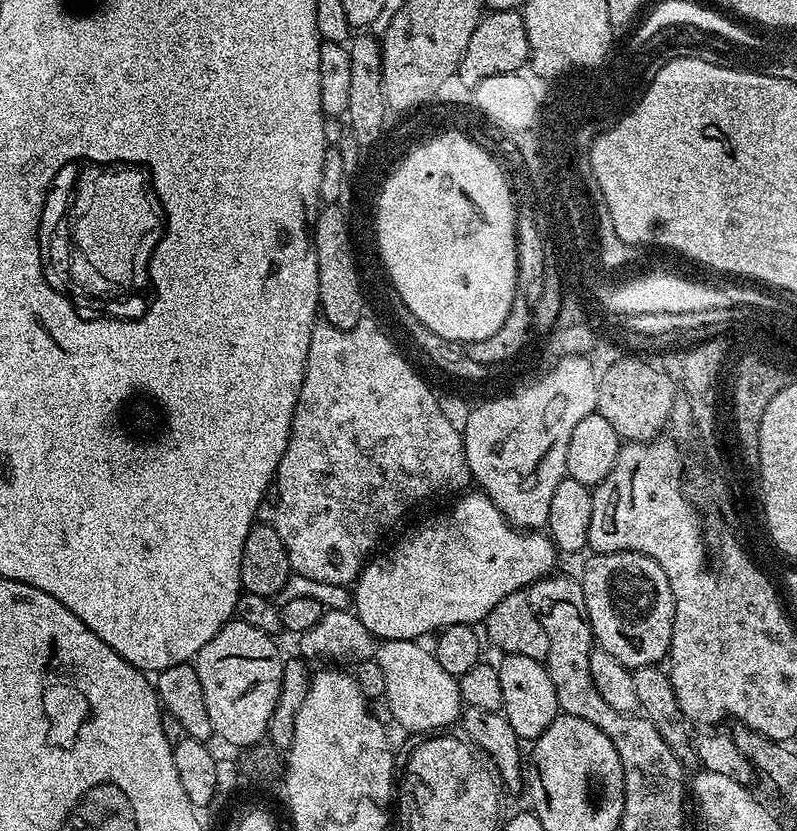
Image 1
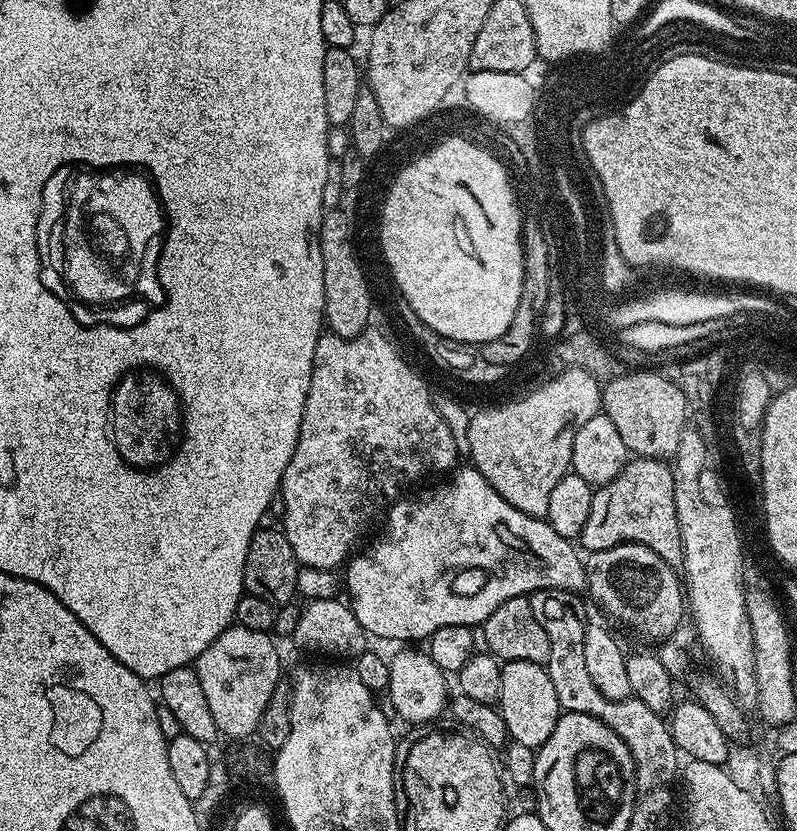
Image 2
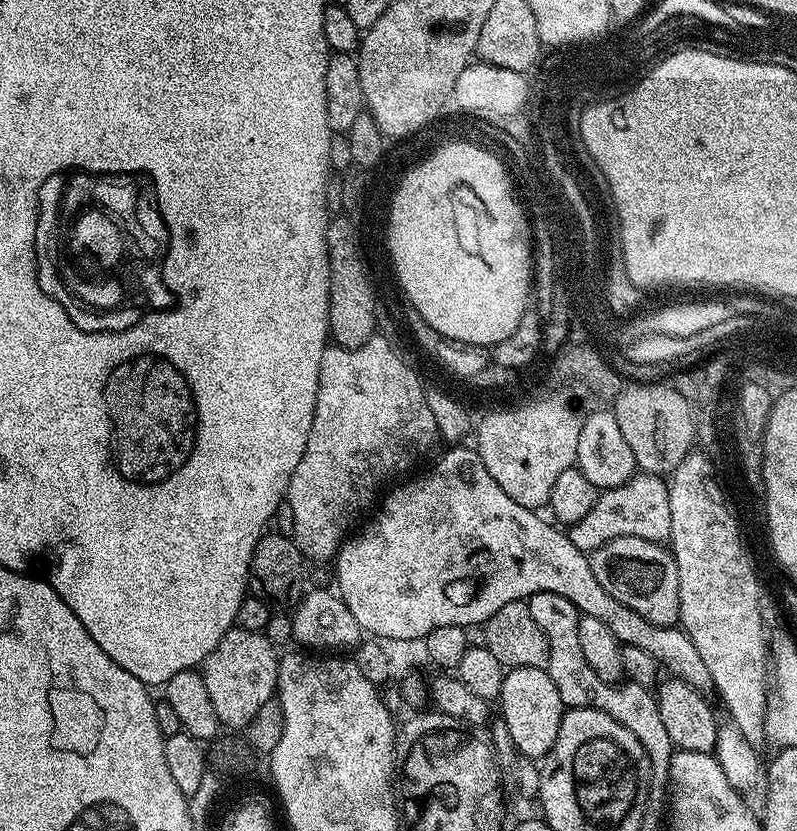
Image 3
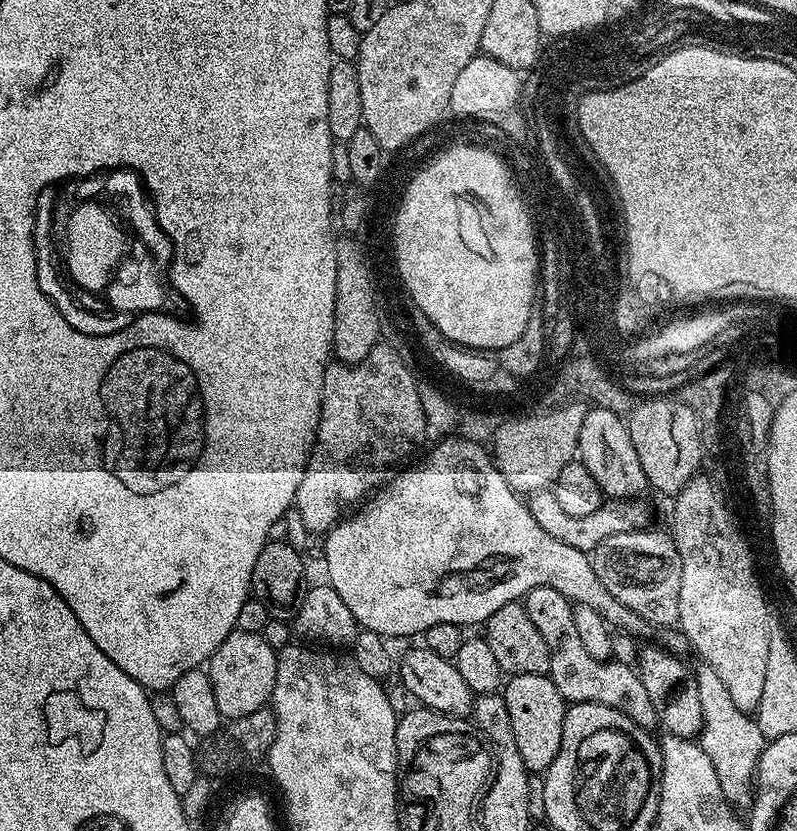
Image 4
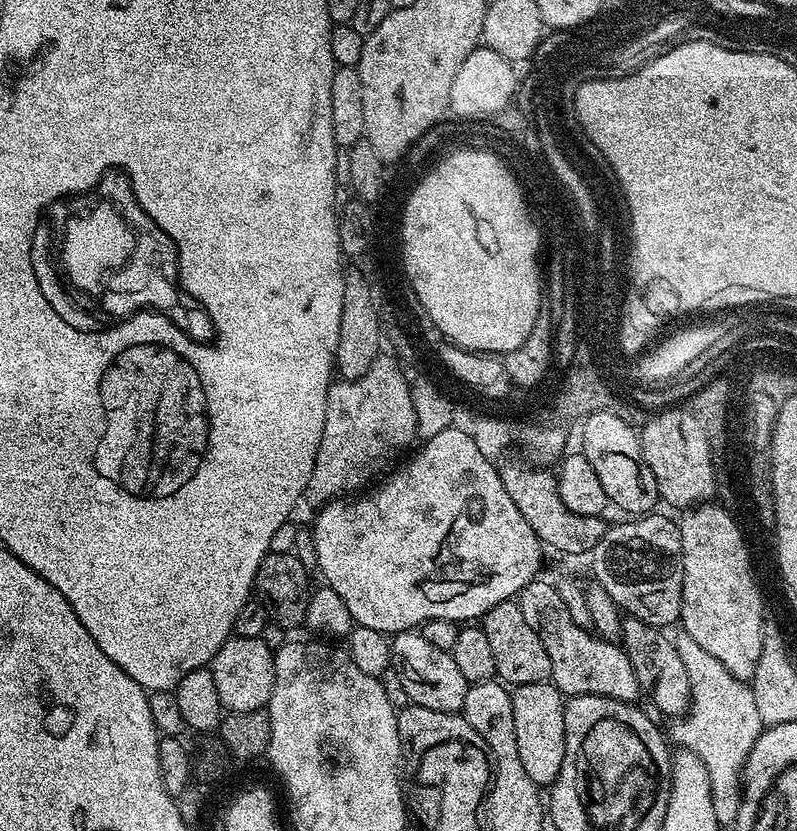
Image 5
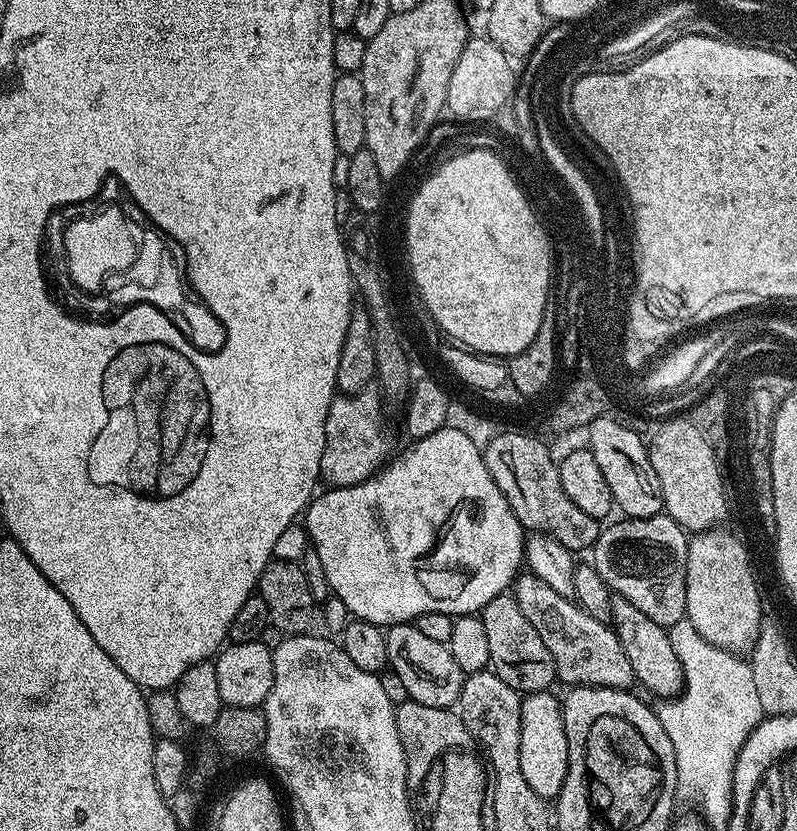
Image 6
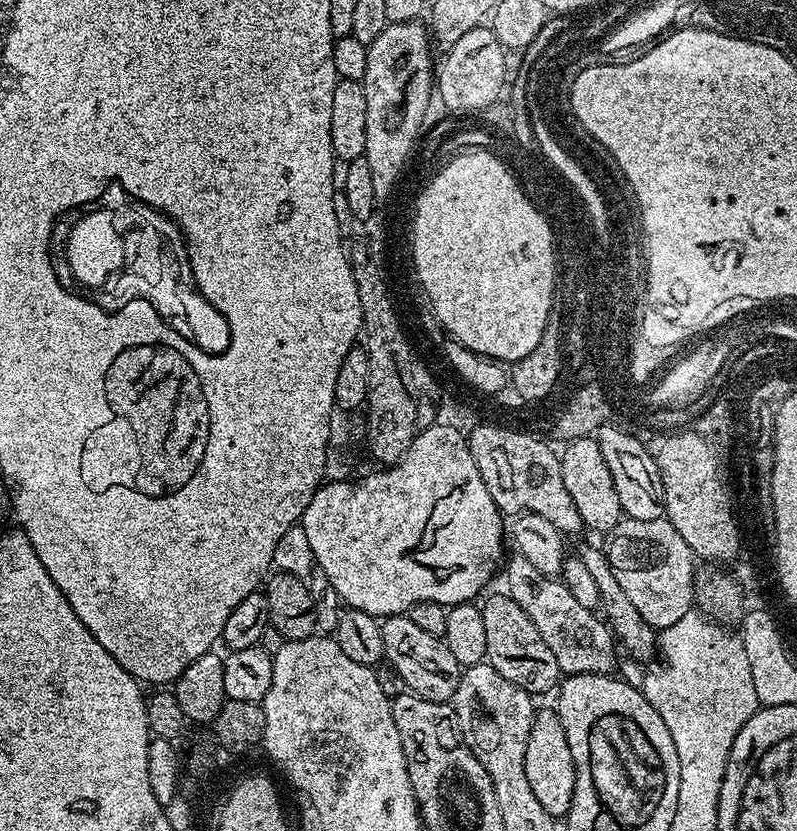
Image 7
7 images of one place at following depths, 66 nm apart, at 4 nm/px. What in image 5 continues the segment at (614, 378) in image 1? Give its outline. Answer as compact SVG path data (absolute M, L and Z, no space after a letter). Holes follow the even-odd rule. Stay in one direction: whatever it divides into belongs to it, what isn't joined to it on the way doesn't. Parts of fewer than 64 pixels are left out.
M669 413L660 416L660 419L653 420L647 428L639 429L640 445L642 446L642 458L646 466L650 466L650 474L654 474L654 482L658 482L660 499L666 505L673 504L679 510L687 510L699 500L700 496L708 495L709 488L712 488L711 469L708 468L708 450L705 448L704 435L701 435L700 428L691 416L683 413Z

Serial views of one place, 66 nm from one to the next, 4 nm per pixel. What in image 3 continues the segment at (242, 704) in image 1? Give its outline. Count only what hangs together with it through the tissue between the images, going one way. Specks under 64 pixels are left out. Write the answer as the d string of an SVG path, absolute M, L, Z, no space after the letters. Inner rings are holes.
M232 627L214 646L202 665L202 675L206 682L206 691L210 693L210 702L214 702L214 714L218 714L221 725L228 730L247 729L248 723L266 706L266 702L276 696L277 649L268 641L263 632L251 632L245 628Z

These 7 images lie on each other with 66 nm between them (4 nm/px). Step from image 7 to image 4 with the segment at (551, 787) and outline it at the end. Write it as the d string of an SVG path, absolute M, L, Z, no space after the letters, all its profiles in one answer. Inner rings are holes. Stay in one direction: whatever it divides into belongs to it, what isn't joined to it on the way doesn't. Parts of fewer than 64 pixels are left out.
M518 674L507 677L502 695L506 711L510 713L510 726L514 726L514 742L518 746L518 754L522 754L522 762L529 773L547 772L550 762L558 758L558 746L562 746L566 701L562 694L558 694L558 686L554 686L554 682L546 674Z

